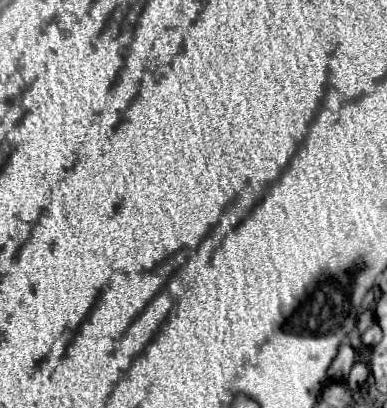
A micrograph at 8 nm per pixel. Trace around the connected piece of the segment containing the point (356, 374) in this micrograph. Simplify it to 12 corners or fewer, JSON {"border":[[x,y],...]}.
{"border":[[355,363],[347,389],[357,389],[369,377],[367,365]]}

